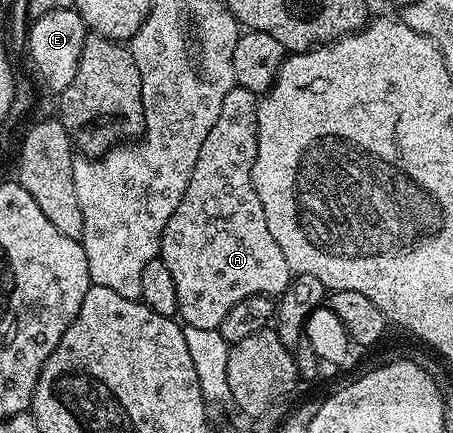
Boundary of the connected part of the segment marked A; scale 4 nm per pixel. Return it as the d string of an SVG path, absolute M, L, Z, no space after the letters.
M236 85L229 95L225 95L221 102L221 115L217 115L213 131L209 131L209 135L205 135L205 143L201 143L201 155L197 155L189 187L185 187L185 195L181 195L177 211L173 211L169 223L165 223L159 256L173 274L173 284L177 286L177 317L183 325L218 329L221 319L225 319L237 303L250 297L278 298L291 282L291 268L289 263L285 263L285 255L281 255L281 247L277 247L273 235L269 235L269 223L265 223L265 211L261 207L261 199L257 199L251 178L251 168L257 155L258 110L256 93L245 87Z

